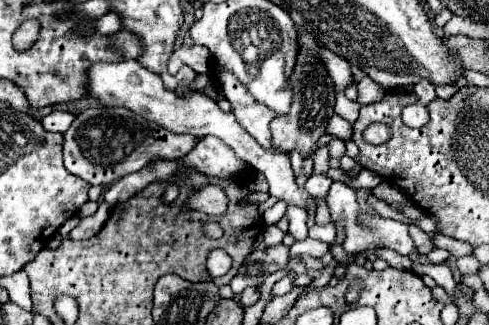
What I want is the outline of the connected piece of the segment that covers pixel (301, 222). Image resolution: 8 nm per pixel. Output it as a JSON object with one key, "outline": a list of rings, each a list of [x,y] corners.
{"outline":[[[287,205],[285,217],[289,221],[289,233],[295,239],[305,239],[307,237],[307,211],[303,207]]]}

